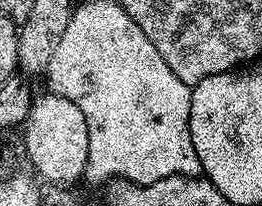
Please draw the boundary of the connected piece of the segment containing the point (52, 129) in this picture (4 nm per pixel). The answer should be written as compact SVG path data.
M36 94L31 100L26 126L35 127L31 135L30 166L40 180L48 179L51 183L73 183L84 178L89 157L89 133L85 117L73 101L60 95Z

